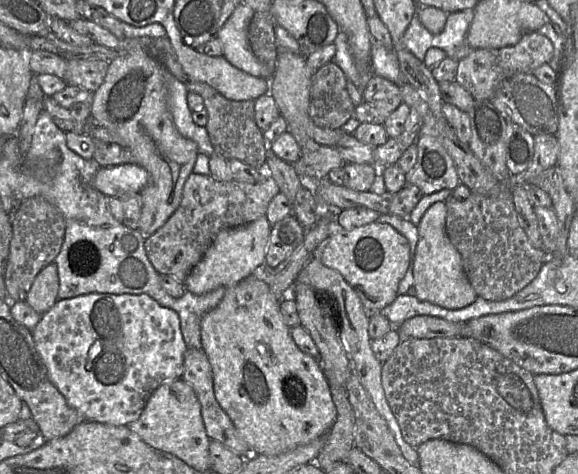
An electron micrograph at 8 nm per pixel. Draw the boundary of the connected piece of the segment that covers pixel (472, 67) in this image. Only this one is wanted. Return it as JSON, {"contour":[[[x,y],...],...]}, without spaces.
{"contour":[[[539,32],[527,33],[514,46],[499,49],[475,49],[458,61],[455,81],[464,87],[474,100],[490,100],[500,82],[517,72],[532,73],[539,66],[549,63],[554,54],[552,42]]]}

